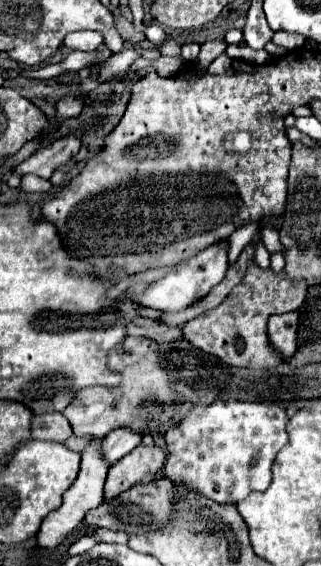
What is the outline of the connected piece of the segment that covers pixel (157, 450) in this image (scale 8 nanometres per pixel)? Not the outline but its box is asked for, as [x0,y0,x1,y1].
[104,445,166,499]

